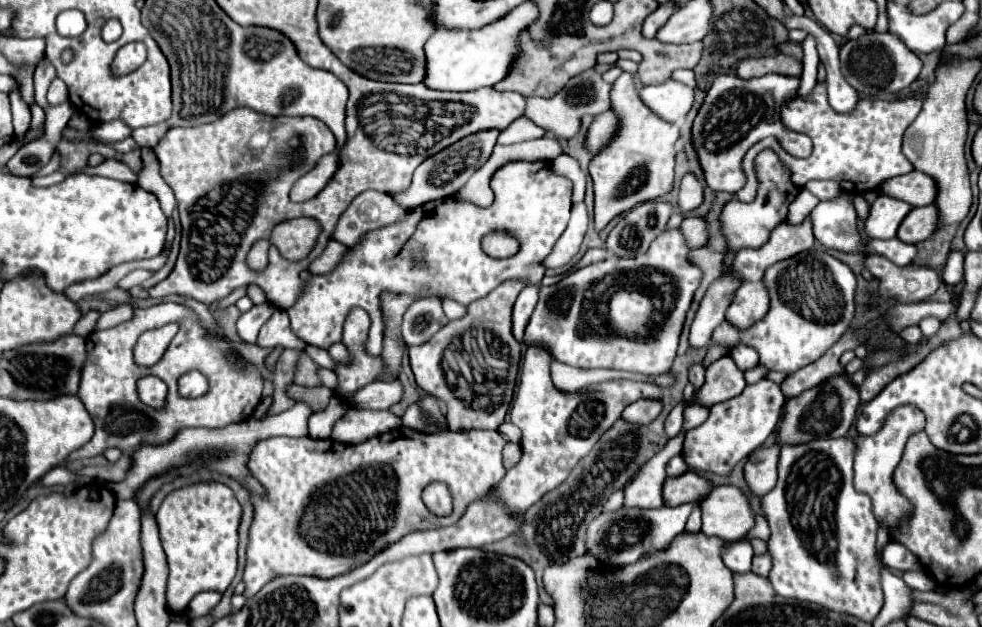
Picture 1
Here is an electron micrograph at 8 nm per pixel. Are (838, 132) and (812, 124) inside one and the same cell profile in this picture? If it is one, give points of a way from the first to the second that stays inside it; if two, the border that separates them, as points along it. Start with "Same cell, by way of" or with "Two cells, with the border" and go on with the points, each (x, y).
Same cell, by way of (830, 119)

